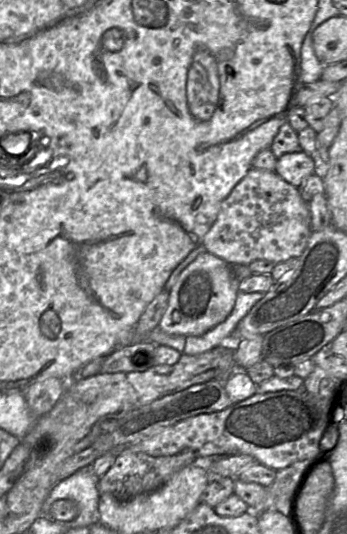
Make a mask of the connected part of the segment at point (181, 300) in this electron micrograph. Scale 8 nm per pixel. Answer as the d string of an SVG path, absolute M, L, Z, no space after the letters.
M206 251L204 253L199 254L179 275L178 279L176 280L175 284L170 290L170 295L169 295L169 300L168 300L168 305L165 310L165 313L163 314L160 323L158 327L160 329L167 333L167 334L174 334L174 335L183 335L183 336L199 336L204 333L206 333L208 330L216 326L217 324L221 323L224 321L231 311L234 308L236 298L237 298L237 293L239 291L239 282L240 280L235 276L232 270L232 266L227 263L225 260L221 259L220 257Z

